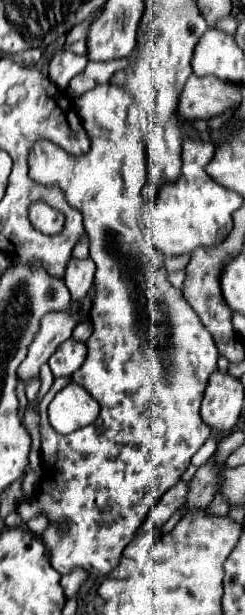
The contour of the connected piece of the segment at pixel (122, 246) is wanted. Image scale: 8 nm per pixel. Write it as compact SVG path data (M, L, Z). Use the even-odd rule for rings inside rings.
M101 84L79 96L79 118L89 130L89 154L73 158L55 144L39 140L29 154L29 176L39 184L61 186L67 202L83 214L91 242L89 256L97 266L89 310L93 334L87 340L89 354L83 366L69 378L55 378L51 390L39 404L43 474L35 496L17 504L17 512L21 518L49 518L51 526L43 530L41 540L59 574L83 568L91 580L97 580L109 576L119 566L125 546L137 536L149 510L181 480L191 458L209 438L211 428L201 420L199 404L209 374L217 368L219 352L211 334L203 328L199 316L195 316L195 310L183 300L181 290L167 280L163 254L149 242L145 228L137 224L137 216L145 208L141 188L147 182L147 160L135 100L115 84ZM71 382L83 386L99 402L101 412L93 424L63 436L51 428L47 406ZM63 518L69 520L67 534L61 534L57 528Z

